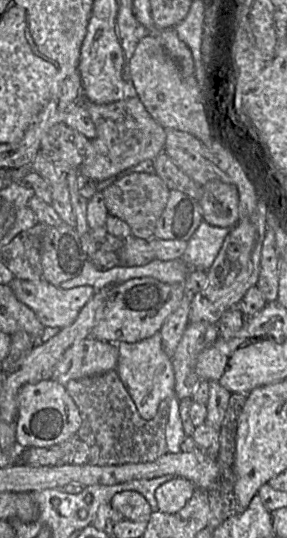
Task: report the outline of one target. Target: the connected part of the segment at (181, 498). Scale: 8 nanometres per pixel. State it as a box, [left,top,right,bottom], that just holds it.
[155,476,195,514]

